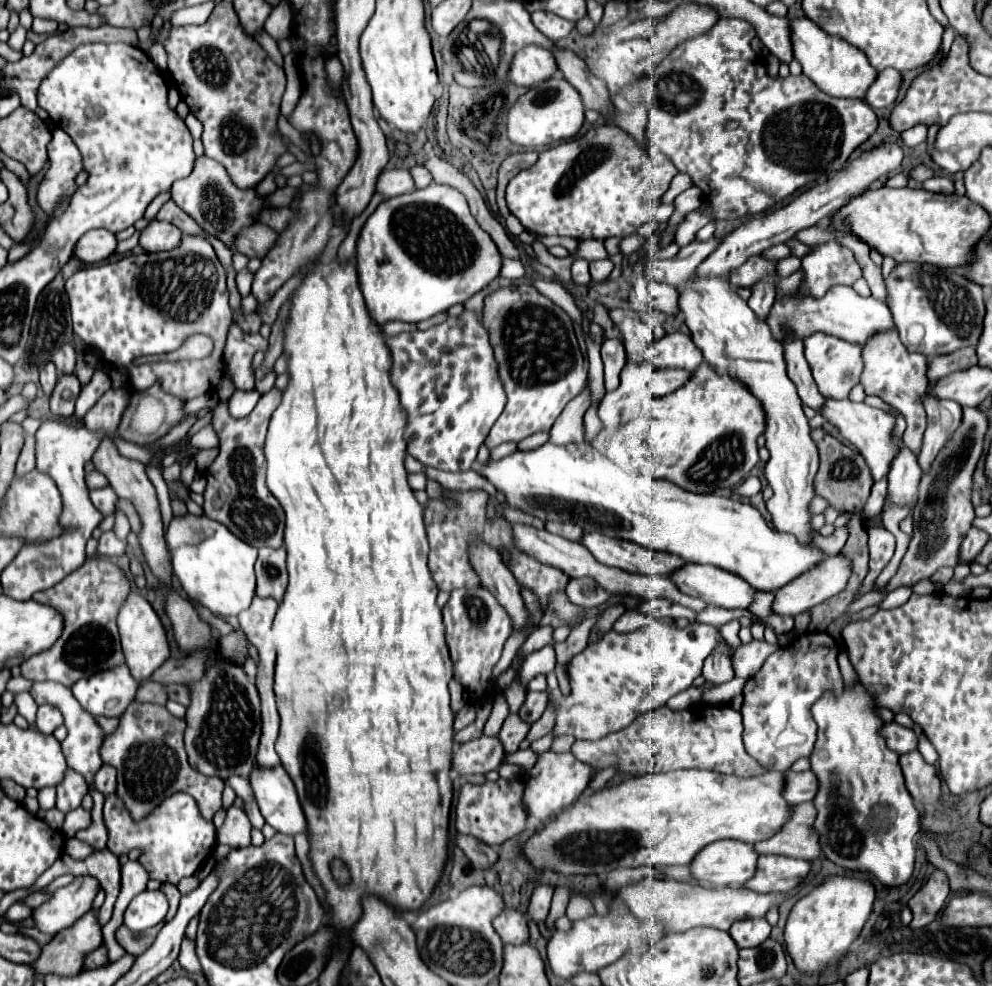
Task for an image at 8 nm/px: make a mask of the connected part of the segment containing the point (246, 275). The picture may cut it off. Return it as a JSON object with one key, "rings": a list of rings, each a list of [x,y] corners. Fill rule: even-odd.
{"rings":[[[241,269],[237,273],[237,289],[241,297],[247,297],[251,293],[251,283],[253,283],[253,273],[249,269]]]}

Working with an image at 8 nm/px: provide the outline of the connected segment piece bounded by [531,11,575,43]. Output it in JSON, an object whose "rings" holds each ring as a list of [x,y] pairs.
{"rings":[[[535,11],[531,15],[531,19],[533,19],[533,25],[543,35],[547,35],[547,39],[551,39],[553,43],[557,43],[559,39],[565,39],[575,29],[575,23],[571,23],[567,19],[561,19],[553,13],[545,13],[545,11]]]}

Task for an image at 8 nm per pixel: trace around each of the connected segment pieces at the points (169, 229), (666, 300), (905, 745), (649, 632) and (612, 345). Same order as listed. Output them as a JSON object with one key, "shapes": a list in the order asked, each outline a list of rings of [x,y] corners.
{"shapes":[[[[151,221],[141,231],[141,239],[139,239],[139,245],[147,253],[169,251],[169,249],[179,247],[179,243],[181,243],[181,231],[175,225],[163,223],[163,221]]],[[[649,283],[649,305],[655,311],[663,311],[669,315],[677,315],[679,307],[677,307],[677,289],[675,287],[667,287],[667,283]]],[[[889,721],[889,723],[883,723],[881,731],[883,739],[887,741],[887,747],[899,755],[903,753],[909,753],[909,751],[915,751],[917,749],[917,737],[911,729],[895,723],[895,721]]],[[[653,621],[651,625],[637,629],[633,633],[617,633],[607,631],[599,643],[587,645],[585,651],[575,655],[569,663],[569,685],[571,693],[565,695],[561,689],[549,693],[549,705],[555,707],[555,727],[551,733],[555,737],[571,735],[575,739],[597,741],[613,731],[621,731],[629,727],[637,719],[637,715],[645,715],[653,709],[663,707],[673,695],[691,687],[695,677],[701,675],[705,657],[715,649],[721,641],[717,627],[705,623],[691,623],[685,629],[677,629],[677,625],[667,625],[663,621]]],[[[605,339],[601,345],[601,357],[605,365],[605,389],[613,391],[619,385],[619,373],[625,367],[625,345],[621,339]]]]}

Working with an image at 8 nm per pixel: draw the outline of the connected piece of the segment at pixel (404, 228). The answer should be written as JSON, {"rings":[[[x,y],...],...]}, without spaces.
{"rings":[[[431,183],[425,189],[385,199],[363,225],[357,241],[359,285],[371,317],[381,325],[389,321],[419,323],[451,305],[465,303],[499,277],[501,265],[503,257],[493,239],[475,223],[465,197],[449,185]]]}

